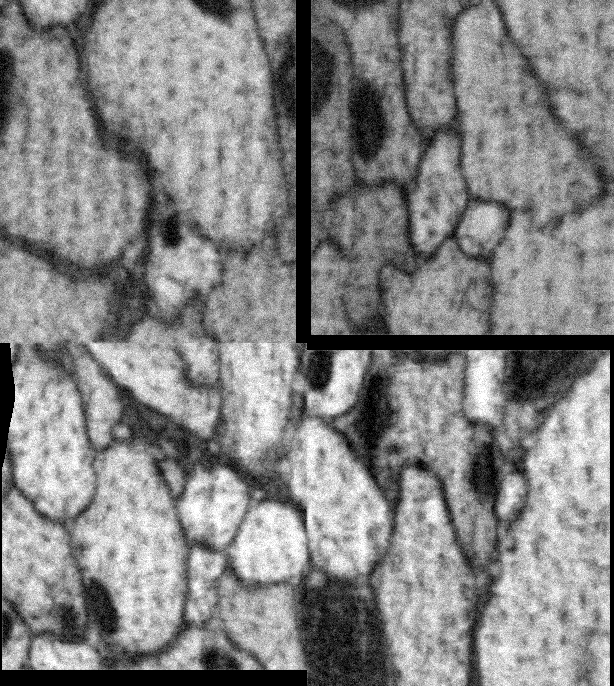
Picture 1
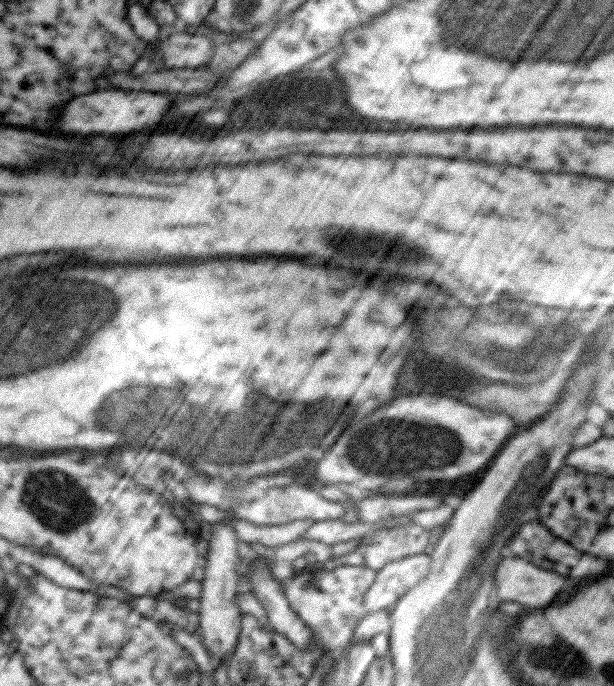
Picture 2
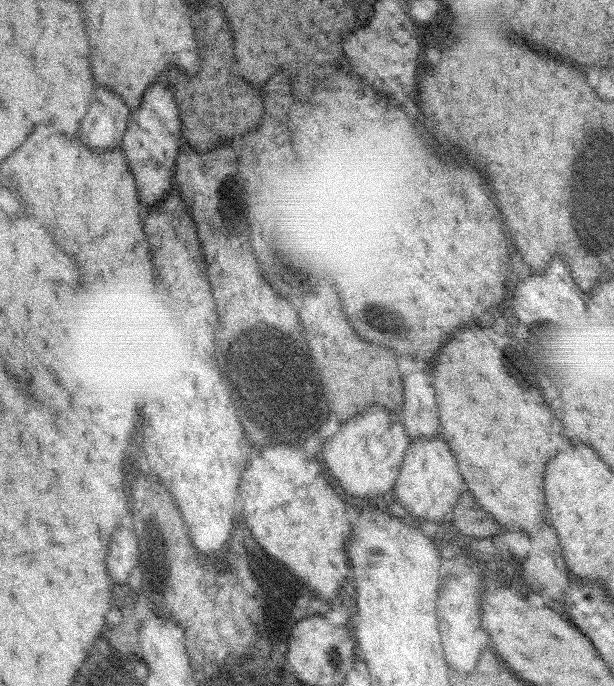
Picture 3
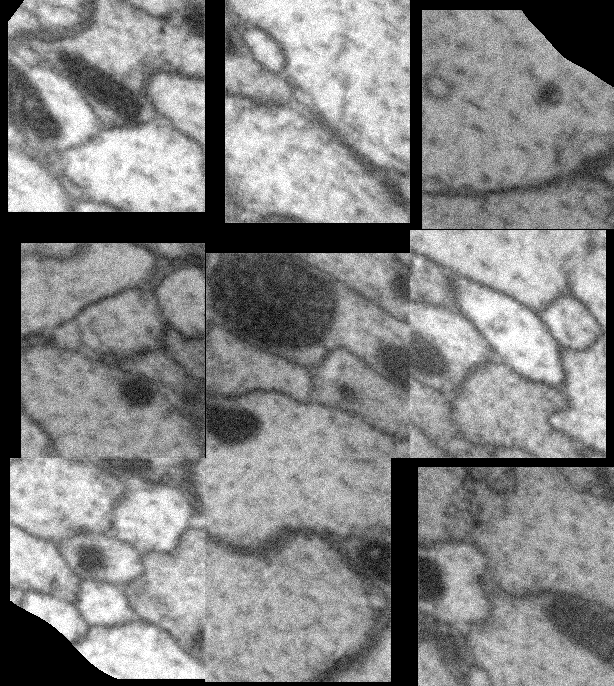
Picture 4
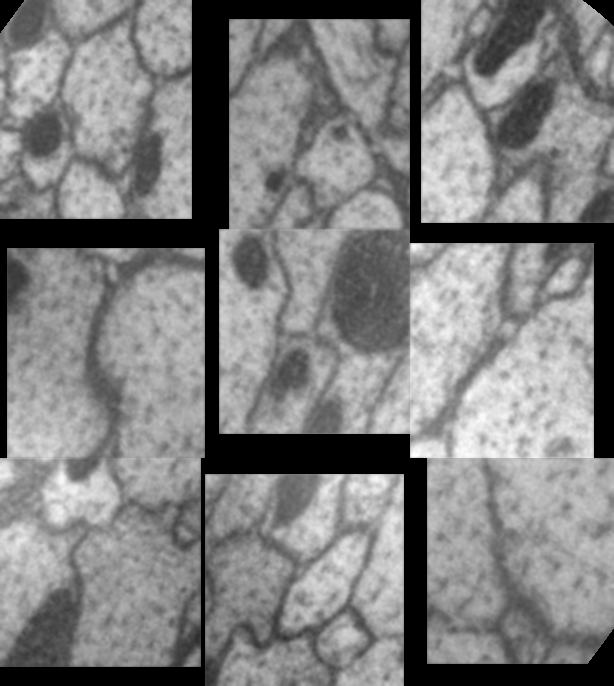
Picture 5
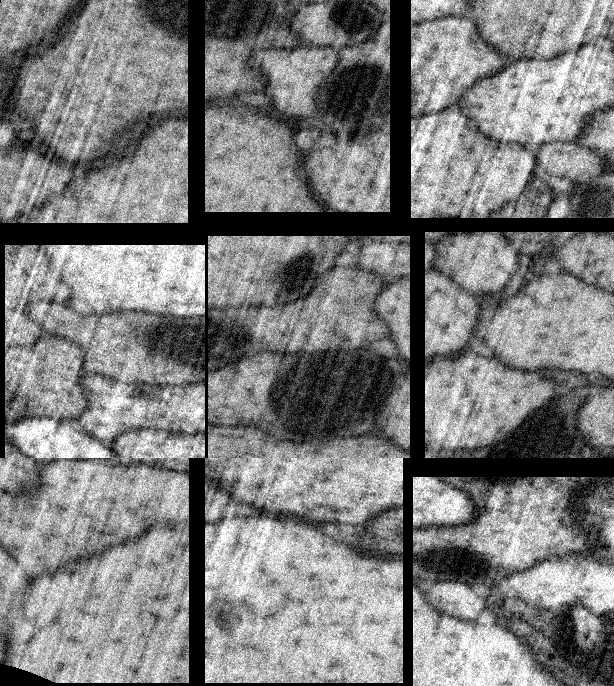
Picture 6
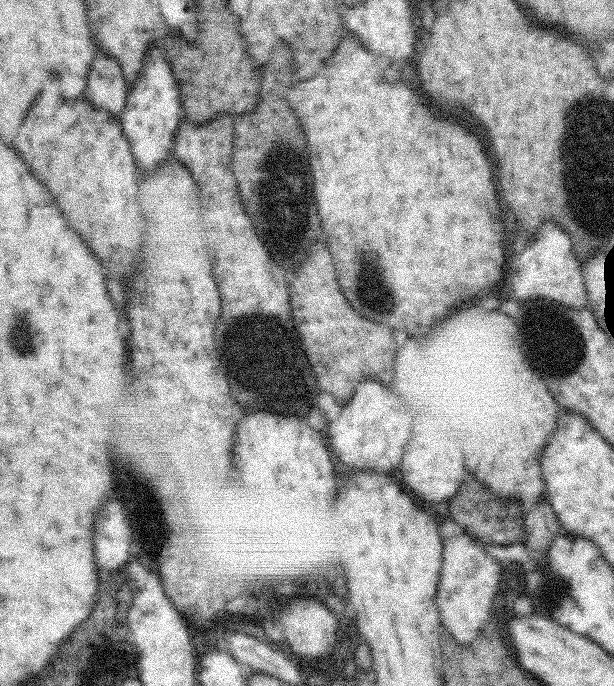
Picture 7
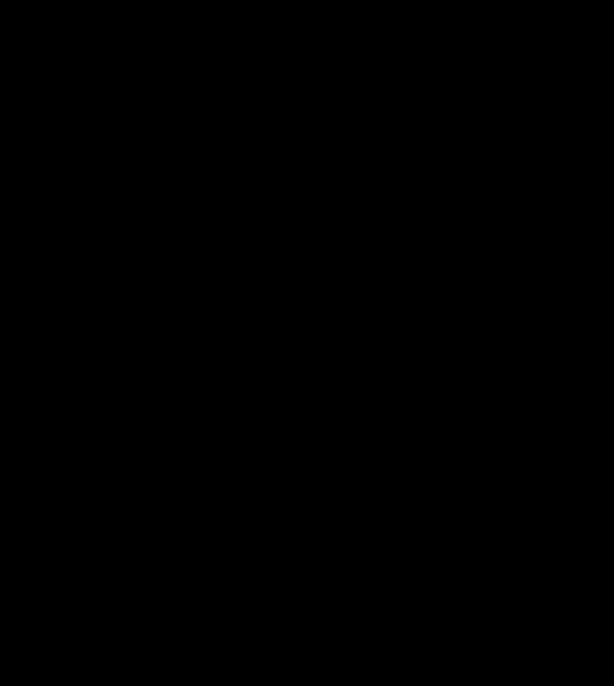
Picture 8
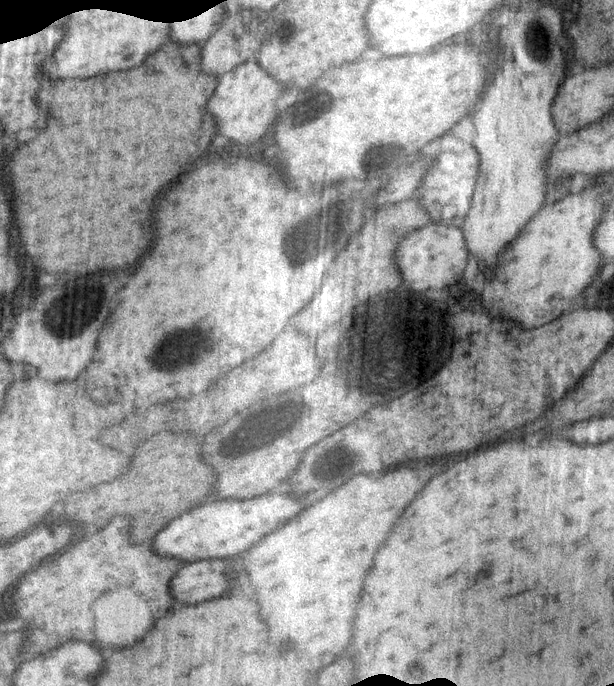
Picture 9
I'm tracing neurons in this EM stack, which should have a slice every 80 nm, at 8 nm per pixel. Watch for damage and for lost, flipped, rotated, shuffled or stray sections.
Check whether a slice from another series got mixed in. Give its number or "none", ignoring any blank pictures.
2

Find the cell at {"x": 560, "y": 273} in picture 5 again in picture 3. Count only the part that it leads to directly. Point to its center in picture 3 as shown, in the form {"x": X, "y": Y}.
{"x": 123, "y": 556}

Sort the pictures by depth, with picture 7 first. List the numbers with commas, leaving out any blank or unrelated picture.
7, 6, 3, 1, 5, 4, 9

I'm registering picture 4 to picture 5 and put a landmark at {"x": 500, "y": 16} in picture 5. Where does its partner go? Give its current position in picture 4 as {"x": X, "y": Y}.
{"x": 12, "y": 115}

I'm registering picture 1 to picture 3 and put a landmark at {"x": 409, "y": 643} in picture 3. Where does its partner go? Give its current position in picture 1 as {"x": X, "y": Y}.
{"x": 248, "y": 359}

